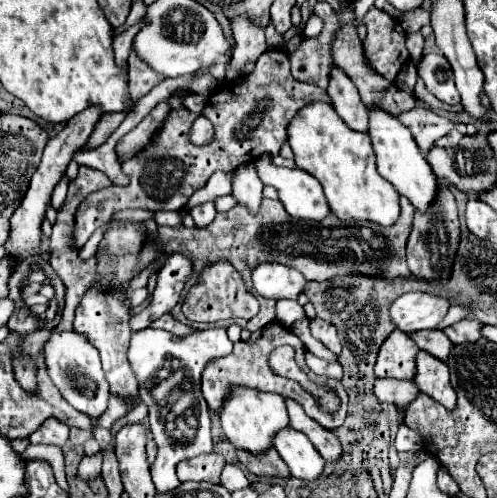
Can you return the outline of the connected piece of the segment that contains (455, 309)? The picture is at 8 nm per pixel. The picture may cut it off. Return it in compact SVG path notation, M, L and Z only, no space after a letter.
M453 305L450 307L445 319L435 327L435 329L443 330L449 325L453 325L456 322L465 319L468 315L469 307L461 305Z

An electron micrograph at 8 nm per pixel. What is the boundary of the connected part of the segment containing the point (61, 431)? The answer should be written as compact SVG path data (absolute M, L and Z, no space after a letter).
M45 419L45 423L41 423L39 429L35 429L29 435L31 443L53 443L53 445L63 445L69 437L69 427L65 423L61 423L59 419Z

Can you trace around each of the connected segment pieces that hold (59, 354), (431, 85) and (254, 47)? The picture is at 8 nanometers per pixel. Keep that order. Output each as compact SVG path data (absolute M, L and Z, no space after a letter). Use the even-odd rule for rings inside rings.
M53 329L49 341L45 341L45 347L43 347L43 361L45 361L45 367L47 367L47 375L53 379L55 387L61 391L61 395L77 411L87 413L91 417L99 417L107 409L109 383L105 383L105 373L101 369L99 351L89 343L89 339L85 339L85 335L77 333L75 329L71 329L71 331L57 331L57 329ZM75 375L85 375L85 377L89 377L97 385L91 397L87 397L83 393L85 387L77 387L75 385Z
M427 53L423 55L419 67L417 67L417 75L423 79L425 87L443 103L455 105L459 103L459 93L455 89L453 83L453 71L449 67L449 61L443 55L437 53Z
M245 17L233 19L231 21L233 27L233 35L235 35L235 51L233 51L233 59L231 65L227 69L225 81L233 81L241 77L241 69L247 63L255 63L259 59L259 55L263 55L267 51L265 45L265 33L261 27L249 23Z

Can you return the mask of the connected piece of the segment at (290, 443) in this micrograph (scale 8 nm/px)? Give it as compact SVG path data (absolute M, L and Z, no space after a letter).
M285 427L285 431L279 431L273 437L273 447L287 463L289 473L299 479L311 481L317 479L323 471L325 461L321 459L319 451L309 443L305 433L299 433L293 427Z

